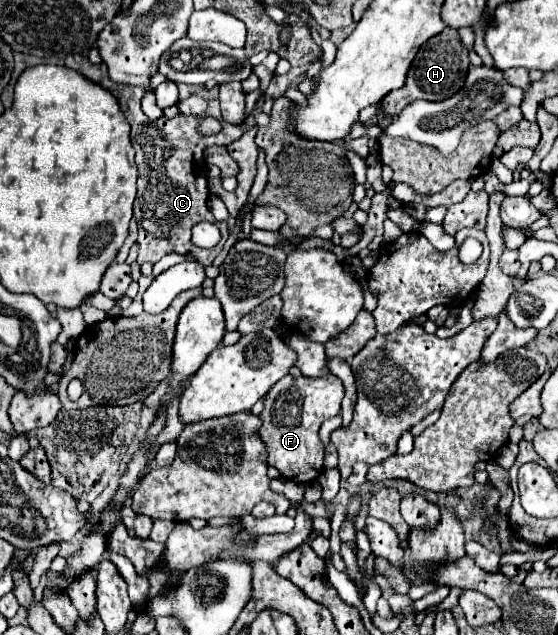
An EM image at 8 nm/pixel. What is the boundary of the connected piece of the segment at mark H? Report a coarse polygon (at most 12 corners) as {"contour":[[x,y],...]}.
{"contour":[[446,27],[420,47],[406,85],[382,113],[398,117],[416,99],[448,99],[470,67],[458,31]]}

